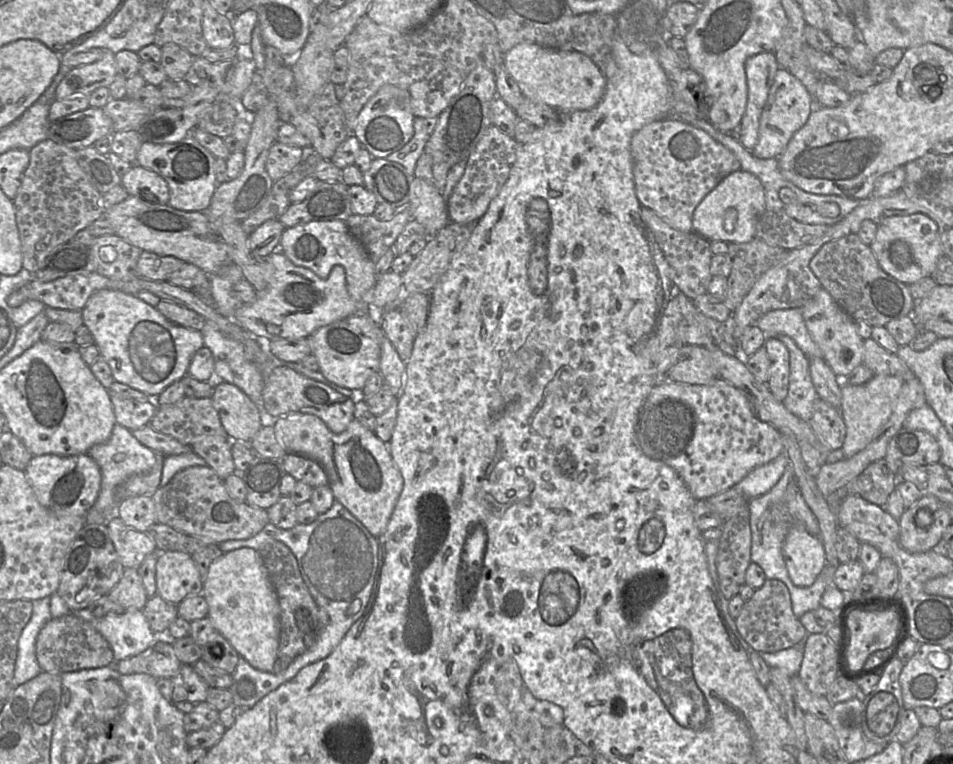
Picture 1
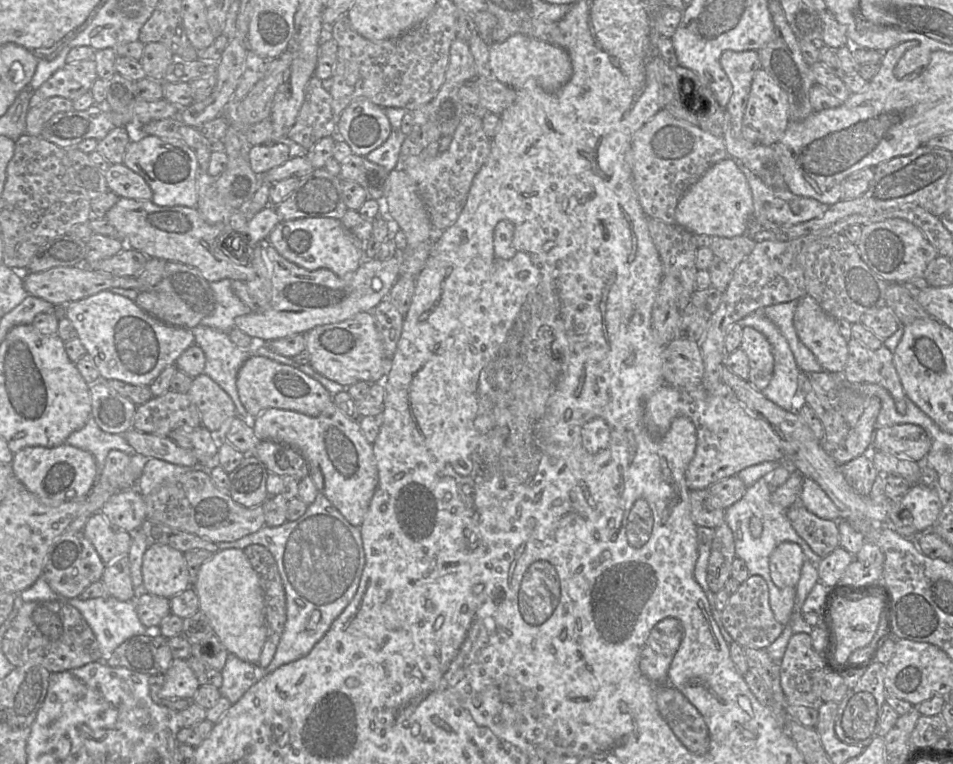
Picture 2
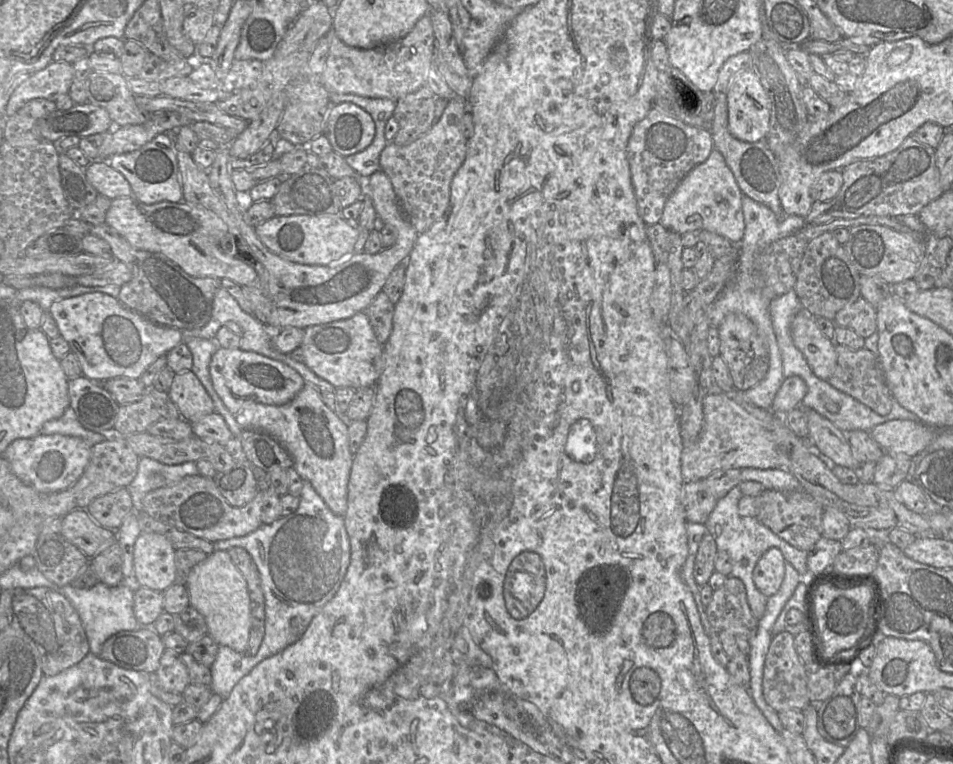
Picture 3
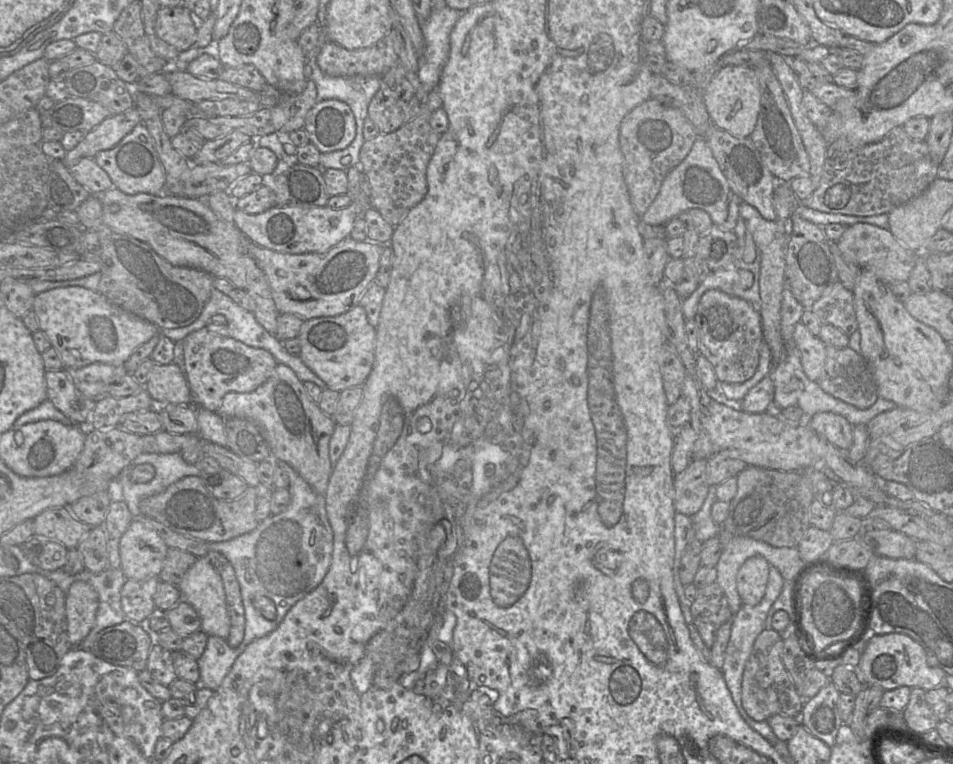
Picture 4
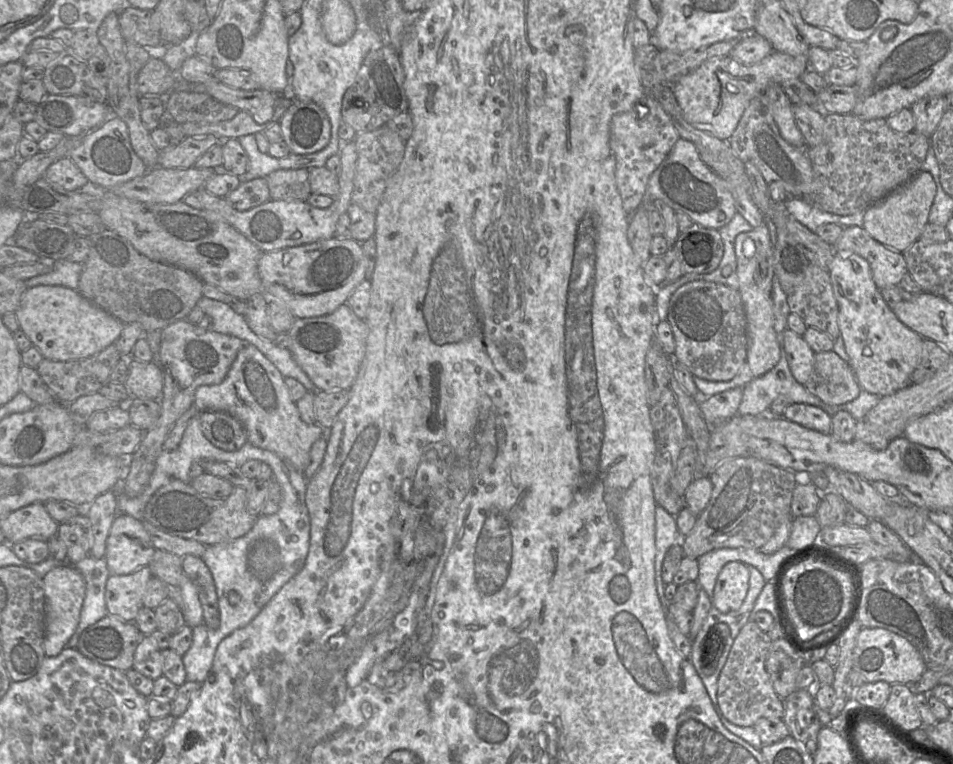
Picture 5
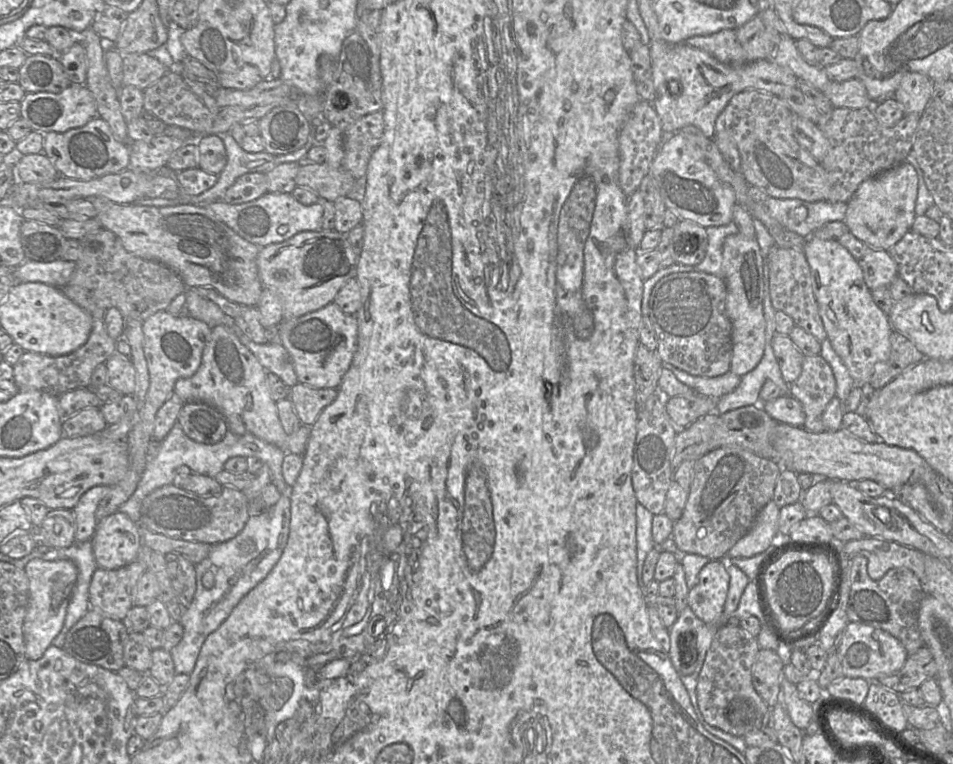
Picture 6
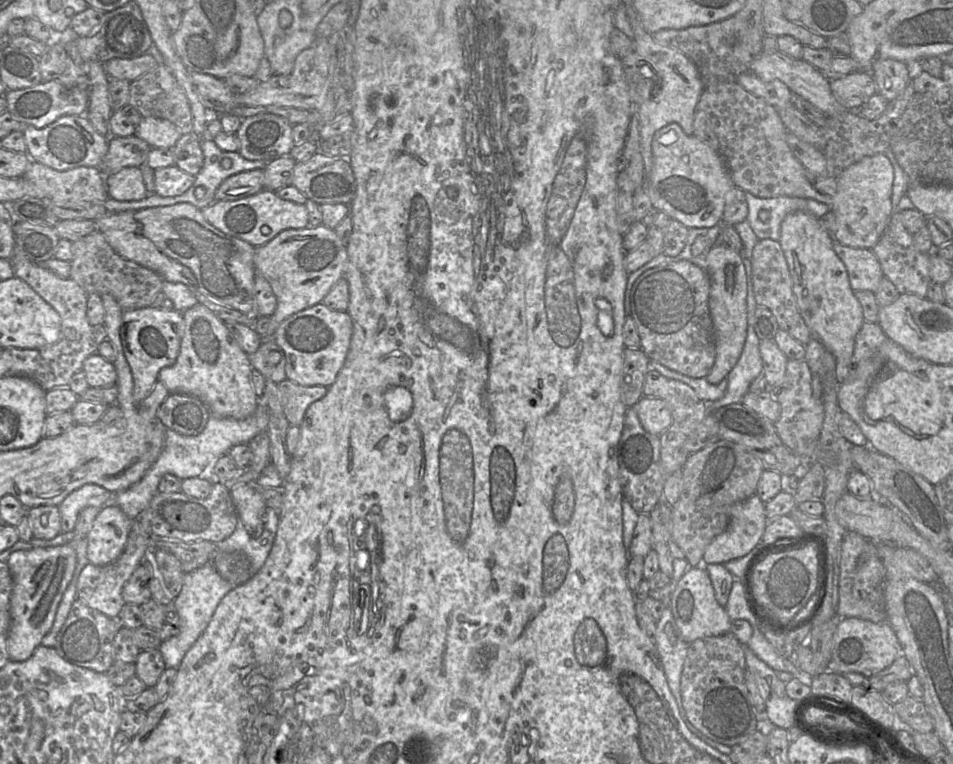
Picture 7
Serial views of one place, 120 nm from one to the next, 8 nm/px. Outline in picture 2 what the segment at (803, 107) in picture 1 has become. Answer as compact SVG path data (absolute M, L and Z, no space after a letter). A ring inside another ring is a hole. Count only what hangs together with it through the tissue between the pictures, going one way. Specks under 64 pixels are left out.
M763 69L752 80L747 105L742 121L743 137L755 145L773 146L782 138L790 124L789 105L785 92Z

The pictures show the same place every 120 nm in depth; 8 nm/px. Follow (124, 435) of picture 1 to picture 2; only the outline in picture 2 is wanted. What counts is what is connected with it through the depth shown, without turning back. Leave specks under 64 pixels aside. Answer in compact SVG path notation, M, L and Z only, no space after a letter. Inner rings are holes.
M91 418L83 428L71 433L66 443L90 452L99 469L104 466L108 453L113 449L123 451L128 455L137 454L123 434L106 433Z

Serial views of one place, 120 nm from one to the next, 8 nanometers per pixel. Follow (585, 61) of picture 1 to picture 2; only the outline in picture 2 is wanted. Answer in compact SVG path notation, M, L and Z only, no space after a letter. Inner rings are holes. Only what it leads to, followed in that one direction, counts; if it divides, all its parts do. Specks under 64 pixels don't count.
M514 34L501 43L492 43L489 52L492 77L513 89L535 84L549 93L557 92L572 76L573 68L566 50L552 43Z

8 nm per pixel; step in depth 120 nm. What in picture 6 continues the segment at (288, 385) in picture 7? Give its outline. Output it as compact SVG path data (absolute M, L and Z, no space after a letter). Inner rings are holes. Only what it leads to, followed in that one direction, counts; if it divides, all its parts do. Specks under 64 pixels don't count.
M298 382L291 387L289 399L302 424L312 426L337 395L337 388L315 388Z

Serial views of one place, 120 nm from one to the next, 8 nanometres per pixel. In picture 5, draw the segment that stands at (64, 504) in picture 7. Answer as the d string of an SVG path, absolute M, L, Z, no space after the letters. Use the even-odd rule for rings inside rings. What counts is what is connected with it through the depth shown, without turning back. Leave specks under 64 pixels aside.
M107 491L99 495L88 506L79 506L81 515L86 515L91 521L88 531L89 554L96 558L104 558L106 540L112 523L119 514L117 495Z

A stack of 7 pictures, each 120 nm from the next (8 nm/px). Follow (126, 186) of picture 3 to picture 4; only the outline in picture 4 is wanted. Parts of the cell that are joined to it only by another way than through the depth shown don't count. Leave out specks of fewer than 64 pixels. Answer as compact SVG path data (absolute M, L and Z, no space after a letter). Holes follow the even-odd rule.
M82 158L69 168L74 179L92 194L101 194L113 188L109 175L93 158Z

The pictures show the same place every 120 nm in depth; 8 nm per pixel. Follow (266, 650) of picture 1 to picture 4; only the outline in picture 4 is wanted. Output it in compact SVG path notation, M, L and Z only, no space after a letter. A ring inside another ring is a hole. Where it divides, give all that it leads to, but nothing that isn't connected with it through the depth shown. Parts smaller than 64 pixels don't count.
M206 556L199 557L179 585L182 599L197 611L201 630L227 640L231 620L221 575Z

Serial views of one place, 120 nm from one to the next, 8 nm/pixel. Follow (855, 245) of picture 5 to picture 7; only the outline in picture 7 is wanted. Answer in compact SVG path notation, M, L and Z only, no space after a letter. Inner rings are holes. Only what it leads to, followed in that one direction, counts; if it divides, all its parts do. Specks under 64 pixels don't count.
M838 242L834 243L833 248L847 269L851 288L854 291L875 292L884 276L873 251L869 248L845 246Z

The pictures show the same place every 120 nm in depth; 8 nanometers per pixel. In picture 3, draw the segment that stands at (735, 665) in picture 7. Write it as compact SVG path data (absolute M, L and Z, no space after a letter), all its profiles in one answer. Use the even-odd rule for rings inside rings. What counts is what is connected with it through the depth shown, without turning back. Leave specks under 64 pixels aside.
M783 631L774 635L765 657L762 691L767 704L776 712L804 710L809 704L809 674L802 664L794 646L795 636Z

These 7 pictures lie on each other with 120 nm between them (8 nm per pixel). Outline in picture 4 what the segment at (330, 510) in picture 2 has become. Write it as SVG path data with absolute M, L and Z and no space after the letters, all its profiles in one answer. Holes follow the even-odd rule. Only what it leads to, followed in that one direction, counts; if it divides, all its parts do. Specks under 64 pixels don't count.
M275 459L274 464L289 478L291 501L287 509L259 522L252 532L230 540L209 543L210 551L219 552L230 561L239 582L246 620L242 647L273 632L289 610L323 581L332 560L333 533L326 513L324 496L317 494L288 463ZM210 635L206 648L197 660L200 672L199 685L217 690L229 673L241 649L234 649L226 639Z

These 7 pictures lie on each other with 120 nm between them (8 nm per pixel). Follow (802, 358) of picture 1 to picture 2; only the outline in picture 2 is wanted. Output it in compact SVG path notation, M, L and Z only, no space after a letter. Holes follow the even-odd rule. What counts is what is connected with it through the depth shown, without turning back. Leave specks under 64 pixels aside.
M762 310L747 315L738 321L737 324L740 324L742 327L748 326L761 332L771 345L774 357L774 370L770 383L762 390L764 396L785 410L798 412L801 407L806 405L806 394L802 391L803 373L800 371L795 361L786 338L775 324L765 316Z

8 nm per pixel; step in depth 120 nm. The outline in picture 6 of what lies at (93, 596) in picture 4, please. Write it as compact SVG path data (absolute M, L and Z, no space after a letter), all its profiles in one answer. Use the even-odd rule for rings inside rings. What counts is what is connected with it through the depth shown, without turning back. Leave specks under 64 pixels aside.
M33 558L26 564L24 571L29 580L29 606L23 624L25 655L28 660L37 660L52 645L64 625L78 570L69 560Z

